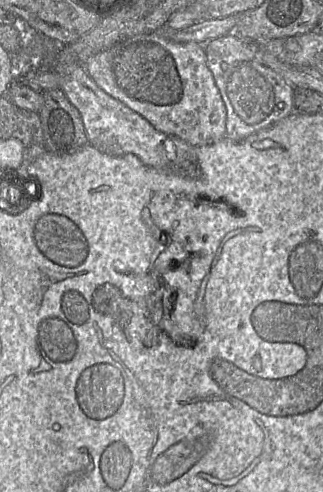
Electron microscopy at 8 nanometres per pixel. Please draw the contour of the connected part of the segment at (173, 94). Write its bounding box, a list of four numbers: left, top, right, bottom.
[83,32,227,146]

